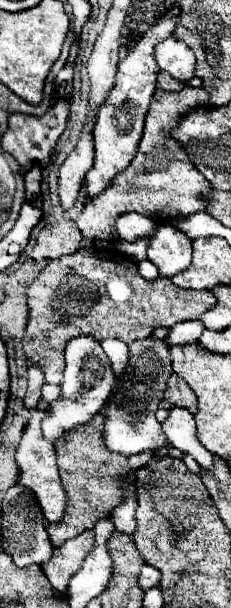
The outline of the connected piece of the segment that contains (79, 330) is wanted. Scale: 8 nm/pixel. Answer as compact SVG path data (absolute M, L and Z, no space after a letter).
M84 247L78 249L72 255L64 255L58 259L52 259L34 279L34 283L26 291L28 295L28 323L26 331L22 335L22 345L26 359L38 367L42 367L44 381L46 383L62 383L64 373L64 349L66 343L80 335L90 335L96 341L102 341L106 337L122 339L126 345L134 343L136 339L146 339L152 335L156 327L172 327L180 321L188 319L200 319L204 311L214 307L214 295L208 291L192 291L192 289L180 289L170 279L158 277L156 281L146 281L138 273L138 265L134 261L128 261L124 255L112 253L112 249L96 249L96 247Z

